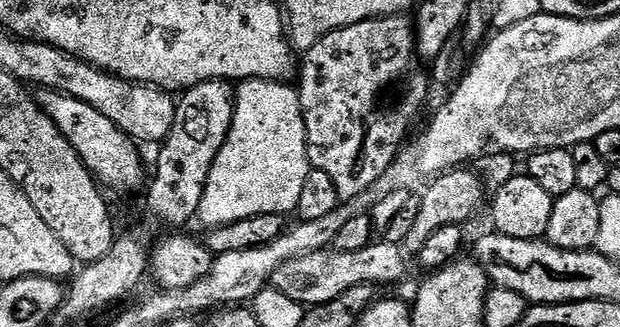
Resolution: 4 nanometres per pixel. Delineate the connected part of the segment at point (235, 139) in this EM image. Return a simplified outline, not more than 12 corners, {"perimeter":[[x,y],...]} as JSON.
{"perimeter":[[235,88],[198,216],[295,212],[310,170],[299,90]]}

